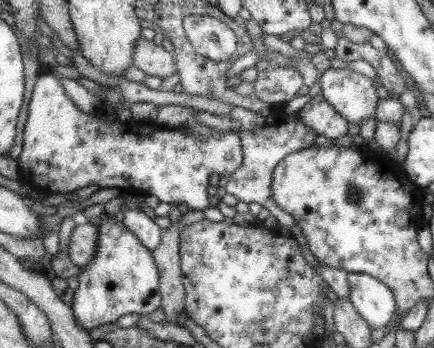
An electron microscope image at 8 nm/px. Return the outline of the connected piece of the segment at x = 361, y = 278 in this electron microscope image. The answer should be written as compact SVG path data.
M349 273L349 301L371 329L385 329L397 309L391 289L365 273Z

